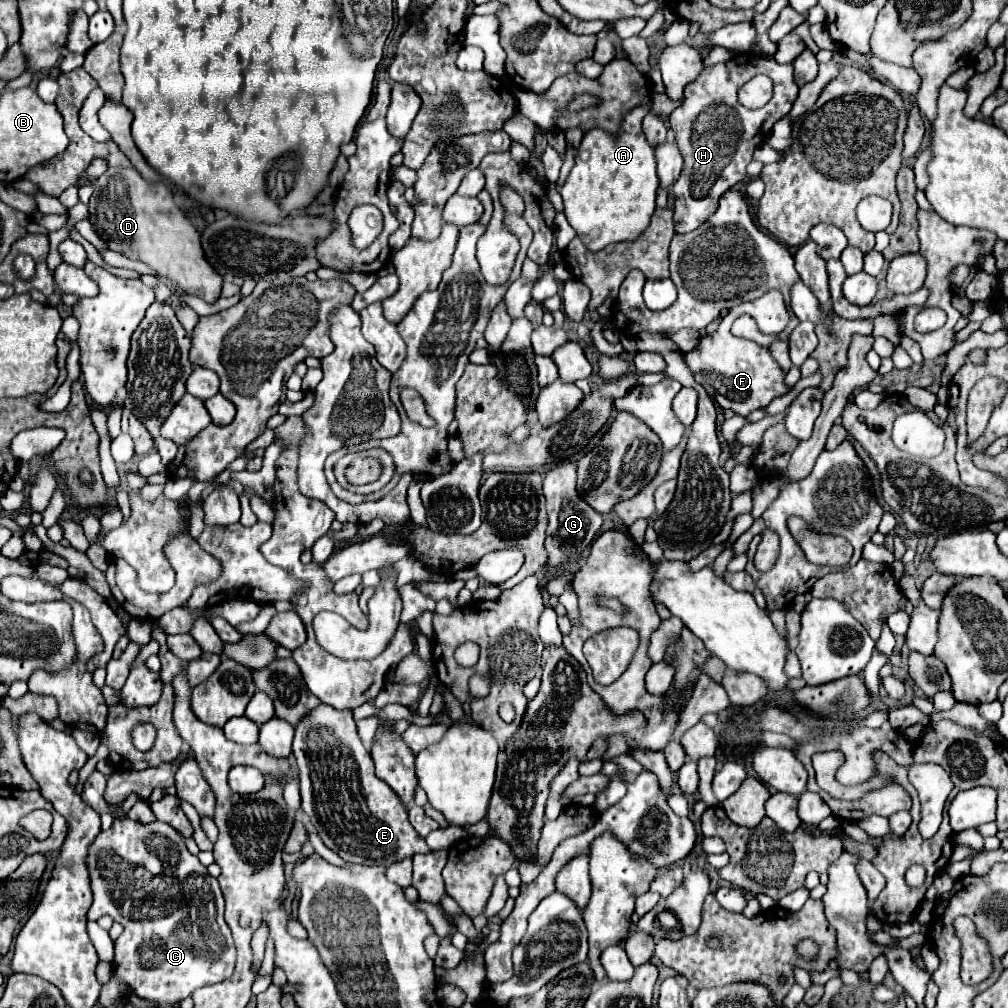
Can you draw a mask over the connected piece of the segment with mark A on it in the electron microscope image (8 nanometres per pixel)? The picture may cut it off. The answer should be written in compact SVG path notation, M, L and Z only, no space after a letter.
M649 104L631 110L619 134L605 134L601 128L585 132L577 149L575 165L561 188L561 196L569 224L589 250L601 250L613 242L635 240L645 232L645 226L649 226L659 178L655 172L653 148L641 130L641 120L647 112Z

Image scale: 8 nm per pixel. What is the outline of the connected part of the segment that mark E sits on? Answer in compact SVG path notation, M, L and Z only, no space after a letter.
M319 704L307 716L303 716L295 728L297 732L293 738L293 756L299 766L303 812L309 816L327 848L339 854L345 862L363 866L391 866L403 858L431 852L425 838L421 838L409 824L407 810L401 806L401 798L375 776L373 758L357 734L351 710L337 710L329 704Z

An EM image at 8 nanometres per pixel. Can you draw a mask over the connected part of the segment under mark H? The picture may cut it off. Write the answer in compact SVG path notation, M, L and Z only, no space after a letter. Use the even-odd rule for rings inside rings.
M755 52L739 54L723 64L703 68L699 78L685 88L681 106L669 116L675 142L683 156L683 172L673 184L677 232L683 234L699 228L717 210L723 192L747 178L745 168L751 162L751 154L759 142L765 142L765 120L767 130L771 130L773 124L791 110L797 92L799 86L793 80L791 64L777 64L773 58ZM757 74L765 74L773 80L773 98L763 108L749 110L737 102L737 90Z

